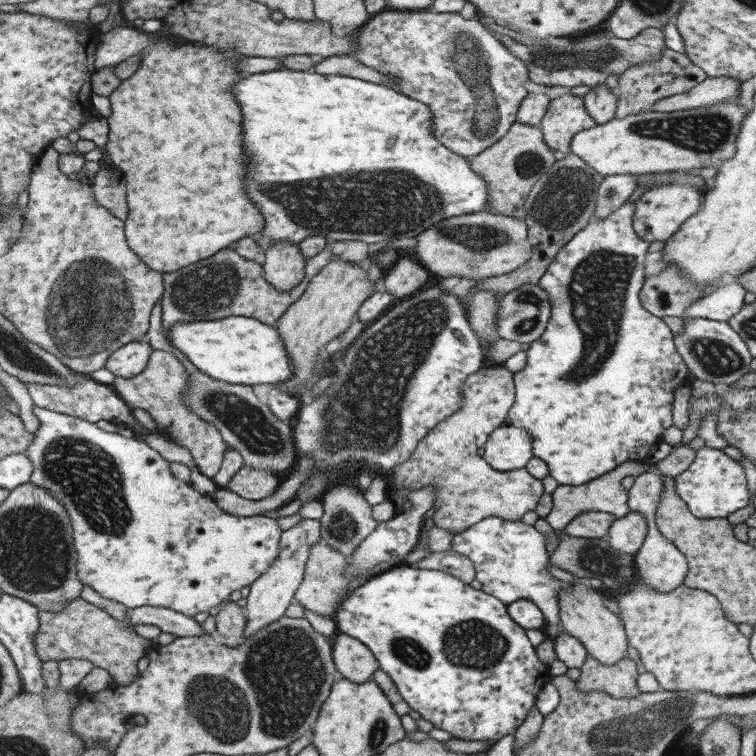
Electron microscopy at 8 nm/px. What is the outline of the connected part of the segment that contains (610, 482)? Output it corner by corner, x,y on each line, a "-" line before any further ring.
627,461
585,484
580,484
579,486
558,484
550,494
552,496
551,512
543,520
555,531
565,528
570,523
569,521
573,521
573,518
579,517
581,513
590,511
611,514
615,519
622,518
630,510
627,508
627,493
621,487
621,479
625,478
625,476
636,477
651,470
652,468
647,462

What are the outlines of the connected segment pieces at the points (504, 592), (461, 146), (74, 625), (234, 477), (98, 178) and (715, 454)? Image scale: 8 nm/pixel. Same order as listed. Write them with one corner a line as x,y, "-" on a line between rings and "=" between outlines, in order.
487,517
453,535
450,549
473,563
474,578
481,584
485,594
494,596
505,605
521,599
533,602
542,612
545,634
555,638
563,632
558,619
557,602
558,590
563,585
549,574
545,543
545,537
533,525
525,525
521,520
=
392,9
369,15
360,30
358,47
351,55
359,64
390,78
392,83
386,86
424,104
432,114
433,138
451,152
463,157
478,155
497,142
516,122
516,110
528,93
523,85
529,80
528,68
503,46
497,36
487,32
481,22
463,19
452,12
=
79,596
70,600
59,612
38,611
38,630
33,644
42,663
64,658
88,660
94,667
106,670
114,685
124,687
140,675
137,660
144,656
151,641
141,638
128,624
109,616
=
245,465
230,476
225,488
247,500
258,501
275,492
279,485
275,473
=
101,167
95,173
90,189
99,206
106,208
119,220
126,219
126,186
122,172
117,167
=
701,447
694,452
694,459
689,466
674,478
675,494
686,504
695,519
726,519
735,510
742,509
747,504
749,492
739,460
725,456
720,449

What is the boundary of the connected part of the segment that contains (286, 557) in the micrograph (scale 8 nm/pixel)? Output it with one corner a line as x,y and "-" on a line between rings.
300,519
295,525
280,534
277,556
273,562
250,585
244,606
246,618
242,637
245,639
263,627
278,620
289,604
294,602
294,594
299,586
308,557
308,547
321,542
320,523
318,520

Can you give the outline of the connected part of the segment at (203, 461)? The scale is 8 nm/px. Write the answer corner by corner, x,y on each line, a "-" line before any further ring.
152,350
143,371
129,379
115,377
110,387
116,395
130,408
143,409
160,428
159,435
171,439
191,453
198,471
212,478
219,470
226,444
215,427
205,422
182,404
182,396
189,387
189,375
181,362
170,352

